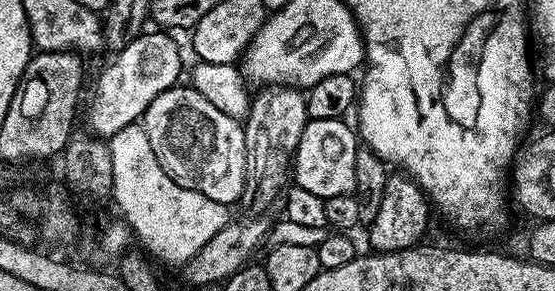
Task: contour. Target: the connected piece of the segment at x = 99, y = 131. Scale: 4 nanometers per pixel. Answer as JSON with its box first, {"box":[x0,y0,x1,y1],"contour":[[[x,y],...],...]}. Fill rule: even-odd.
{"box":[86,31,182,139],"contour":[[[143,31],[139,37],[132,39],[124,51],[120,51],[113,56],[114,62],[103,71],[98,77],[98,82],[94,85],[94,94],[90,97],[90,114],[86,121],[90,124],[89,132],[95,137],[109,139],[116,135],[116,131],[124,131],[124,127],[141,122],[146,114],[146,108],[164,91],[174,88],[179,84],[182,73],[182,53],[178,50],[178,45],[173,41],[171,34],[166,31],[154,31],[150,33]]]}

